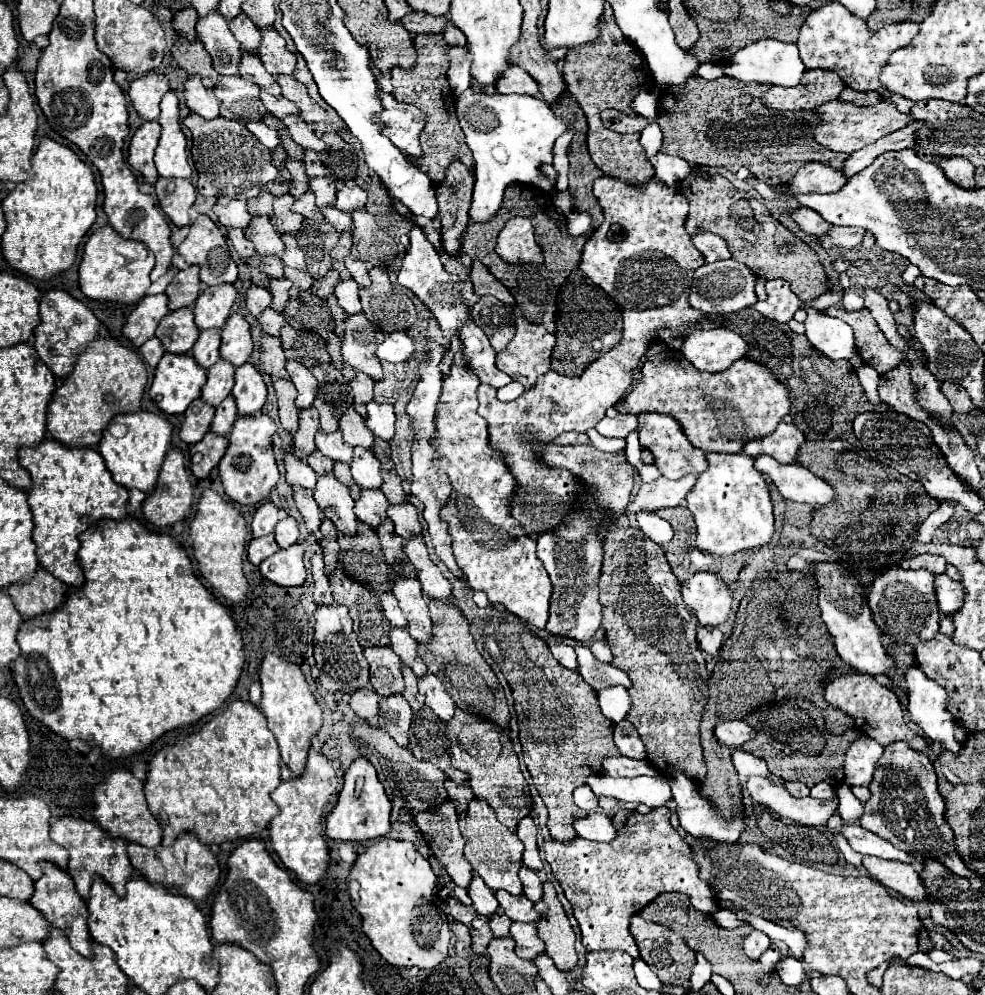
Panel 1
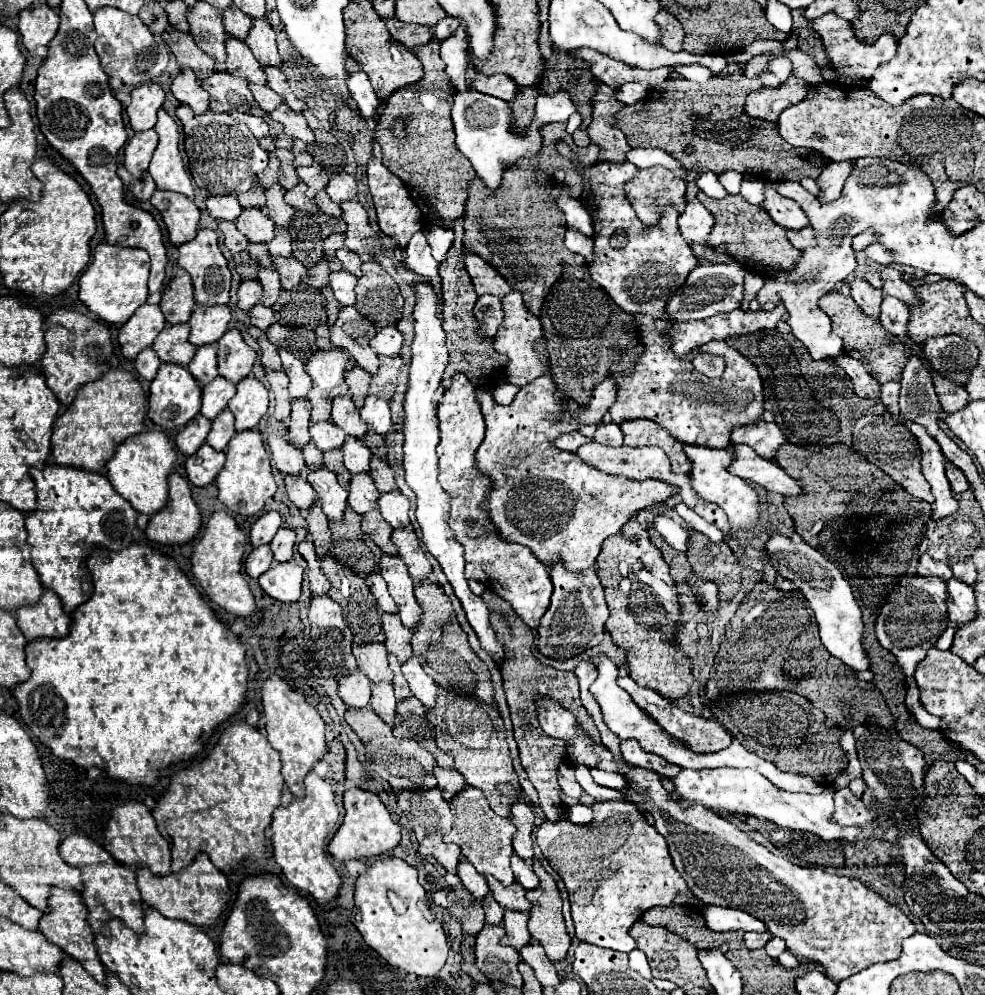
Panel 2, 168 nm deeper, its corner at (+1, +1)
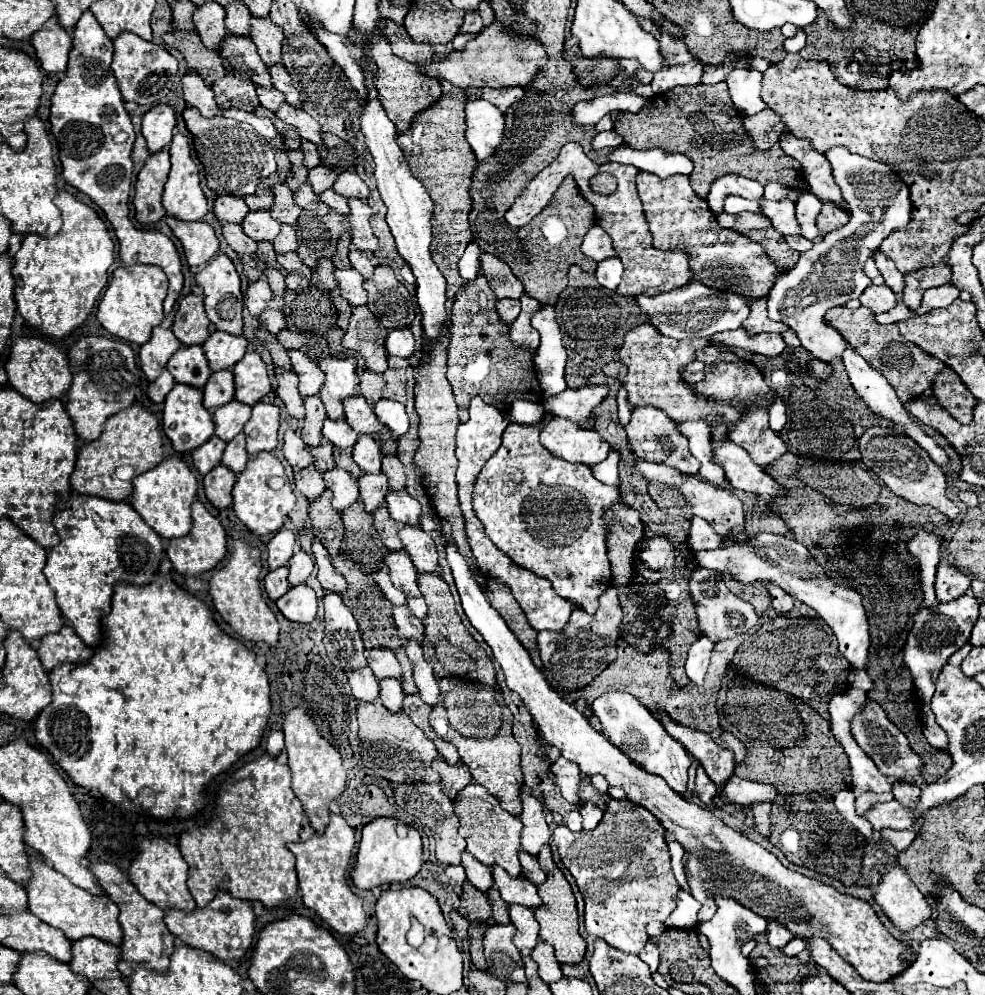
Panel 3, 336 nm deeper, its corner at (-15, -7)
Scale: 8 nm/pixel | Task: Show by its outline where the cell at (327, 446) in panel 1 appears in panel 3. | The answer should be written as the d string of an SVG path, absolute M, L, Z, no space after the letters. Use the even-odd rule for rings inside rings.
M332 419L324 421L322 435L330 439L338 449L350 449L358 439L358 433L346 421L332 421Z

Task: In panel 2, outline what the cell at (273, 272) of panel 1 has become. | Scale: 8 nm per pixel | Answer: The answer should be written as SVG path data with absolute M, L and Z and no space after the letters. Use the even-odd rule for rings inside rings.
M248 243L246 253L248 253L248 257L250 257L254 263L258 263L260 267L270 267L270 269L274 267L272 261L270 261L270 255L268 255L266 245L262 245L262 243Z

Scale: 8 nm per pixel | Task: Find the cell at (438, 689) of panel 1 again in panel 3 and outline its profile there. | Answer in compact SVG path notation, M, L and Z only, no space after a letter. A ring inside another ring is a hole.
M406 641L404 647L408 653L408 659L414 665L414 681L416 681L416 687L420 691L420 697L428 705L436 705L440 699L440 689L438 689L438 679L434 677L432 665L424 659L422 647L416 641Z

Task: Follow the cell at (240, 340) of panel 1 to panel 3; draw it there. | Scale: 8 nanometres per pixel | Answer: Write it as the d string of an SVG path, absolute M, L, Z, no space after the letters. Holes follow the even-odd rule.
M248 351L234 367L234 381L236 381L236 399L248 405L254 405L270 391L270 379L266 373L266 363L256 351Z

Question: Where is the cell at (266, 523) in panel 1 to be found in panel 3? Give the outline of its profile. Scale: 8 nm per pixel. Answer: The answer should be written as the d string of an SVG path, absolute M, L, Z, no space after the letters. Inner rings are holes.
M280 529L270 541L268 541L268 565L270 569L282 567L288 563L288 559L292 557L292 549L294 549L294 533L290 529Z

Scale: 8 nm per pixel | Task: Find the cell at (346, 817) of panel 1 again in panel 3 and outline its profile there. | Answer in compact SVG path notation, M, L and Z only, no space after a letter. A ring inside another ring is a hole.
M376 817L362 829L362 839L356 853L356 863L350 871L350 877L358 889L372 889L382 883L402 883L412 879L422 867L422 839L420 833L394 819L394 817Z

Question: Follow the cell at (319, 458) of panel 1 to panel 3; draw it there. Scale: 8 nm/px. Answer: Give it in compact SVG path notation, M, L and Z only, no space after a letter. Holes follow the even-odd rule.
M322 439L322 445L310 449L310 453L314 455L314 467L318 471L328 471L328 469L334 469L334 457L332 457L332 449L334 445L328 441L328 439Z

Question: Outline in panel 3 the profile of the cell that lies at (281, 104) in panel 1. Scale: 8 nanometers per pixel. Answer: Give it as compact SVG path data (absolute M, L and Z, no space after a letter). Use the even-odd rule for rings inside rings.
M258 89L258 99L260 99L262 107L266 107L266 109L270 109L274 113L284 103L284 95L278 89Z

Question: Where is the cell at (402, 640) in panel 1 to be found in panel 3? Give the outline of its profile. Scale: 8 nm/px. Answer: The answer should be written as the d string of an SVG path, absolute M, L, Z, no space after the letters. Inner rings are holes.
M408 605L394 607L394 621L396 621L396 627L398 627L398 637L400 639L404 639L404 641L414 639L414 641L422 643L422 639L424 639L424 625L422 625L420 619L416 619L412 615Z

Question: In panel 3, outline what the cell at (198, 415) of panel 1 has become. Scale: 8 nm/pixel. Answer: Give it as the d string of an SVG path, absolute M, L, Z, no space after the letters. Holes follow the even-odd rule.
M212 435L204 445L196 447L192 451L192 461L194 461L194 467L206 475L212 467L216 467L220 463L220 457L222 457L222 451L226 447L226 441L220 441L220 437Z

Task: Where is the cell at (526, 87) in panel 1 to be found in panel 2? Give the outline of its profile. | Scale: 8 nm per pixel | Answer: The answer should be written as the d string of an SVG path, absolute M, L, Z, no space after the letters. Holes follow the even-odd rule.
M478 73L470 85L472 89L484 93L484 95L492 95L492 97L500 97L502 101L510 101L516 95L518 85L512 83L510 77L506 75L482 75Z

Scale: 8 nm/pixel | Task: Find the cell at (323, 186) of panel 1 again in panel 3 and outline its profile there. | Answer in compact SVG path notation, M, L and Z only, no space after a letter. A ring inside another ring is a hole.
M318 165L318 167L310 169L310 173L308 173L308 183L312 185L314 193L320 195L320 193L324 193L326 189L332 189L336 177L338 177L338 175L336 175L332 169L328 169L328 167L324 167L324 165Z

